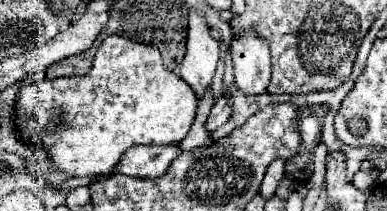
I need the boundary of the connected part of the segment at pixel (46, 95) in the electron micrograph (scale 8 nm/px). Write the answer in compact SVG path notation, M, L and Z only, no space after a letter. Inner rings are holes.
M117 34L108 35L96 52L92 68L84 76L64 76L42 80L24 86L16 104L16 126L26 144L42 142L52 158L52 164L70 176L108 174L118 164L120 156L138 144L178 144L190 130L196 116L198 96L174 72L166 70L158 48L134 42ZM36 116L40 130L32 132L32 118Z

